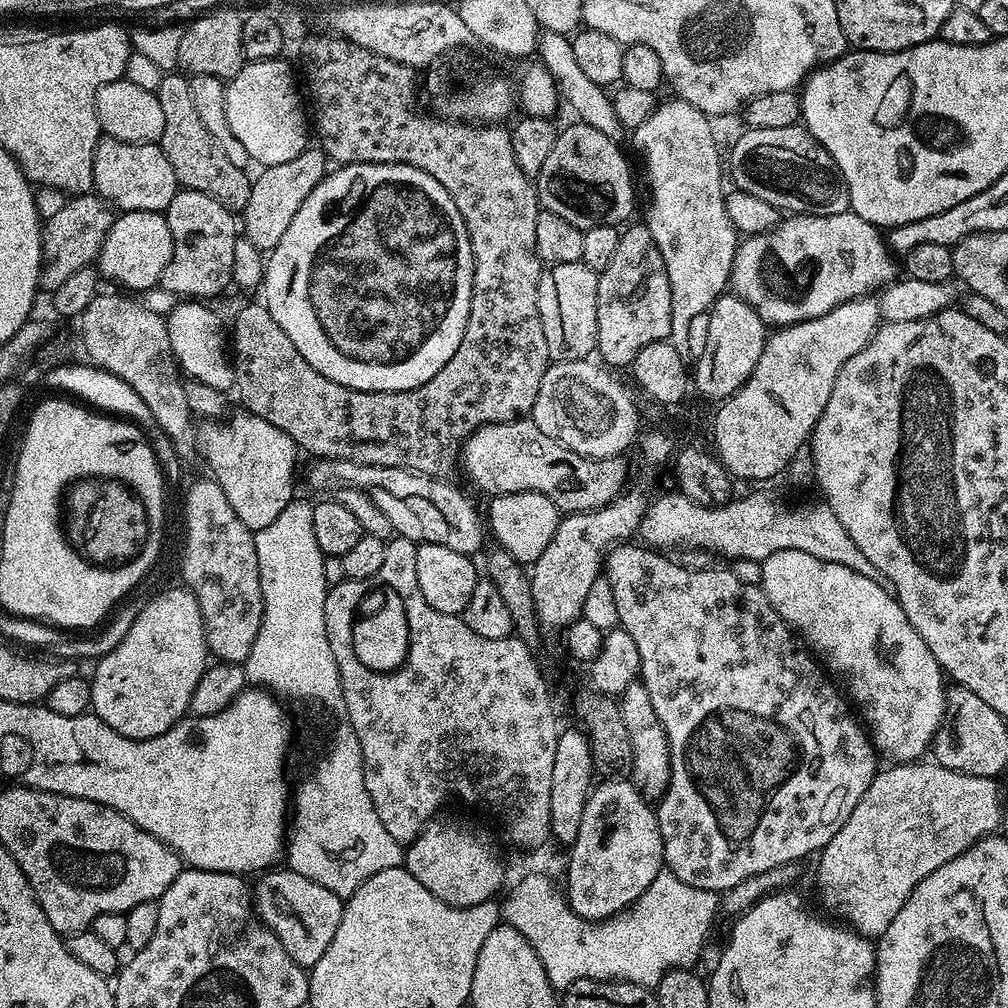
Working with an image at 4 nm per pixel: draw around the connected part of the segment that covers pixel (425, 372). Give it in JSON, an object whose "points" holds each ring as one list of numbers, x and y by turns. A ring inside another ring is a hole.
{"points":[[346,164,335,170,337,172,329,171,324,180,314,186,302,206,298,206,298,214,294,214,294,222,290,222,286,234,282,234,282,242,278,242,278,246,267,257,262,285,263,303,267,304,270,314,274,314,274,322,286,330,290,342,298,346,298,354,302,354,302,358,306,358,306,362,310,362,318,374,363,392,414,390,422,386,422,382,430,382,430,378,434,378,434,374,438,374,438,370,442,370,442,366,454,358,454,350,458,350,466,330,474,262,462,214,458,214,458,206,454,206,454,198,446,194,442,182,430,178,426,170,405,164]]}

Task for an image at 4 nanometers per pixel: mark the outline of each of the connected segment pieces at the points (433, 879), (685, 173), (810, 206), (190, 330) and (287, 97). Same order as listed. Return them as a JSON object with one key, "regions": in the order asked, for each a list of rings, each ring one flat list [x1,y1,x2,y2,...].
{"regions":[[[433,818,407,845,403,867,408,869,434,898,442,898,455,908,478,906,478,902,493,899,504,884,504,860,496,844,484,832,475,832,468,824,456,820]],[[671,99,665,104,664,101,657,103,646,122,634,129,631,136,644,167,644,184,648,187,648,205,642,220,662,254,670,282,668,341,683,361,691,363,693,356,687,342,690,323,707,312,727,289,739,241,724,205,726,172,722,167,722,152,720,156,712,133,713,121,690,106,690,102]],[[795,124,782,126,778,130,754,130,745,127,744,133,732,144,732,153,726,156,726,172,739,191,754,194,762,198,762,202,770,202,770,206,780,209,781,213,799,214,801,216,825,216,826,214,842,214,849,211,850,194,834,158,826,154,826,150,808,132,808,129]],[[180,302,173,312,168,313,168,333,170,346,176,355,176,363,180,365,181,373,189,380,206,382,206,386,214,386,227,393,236,383,236,370,230,355,230,340,226,335,226,324,220,321,220,316,212,308,207,308,204,302]],[[277,58,275,60,254,60,245,63,243,70,241,70,237,76,234,76,231,80,227,81,224,90,226,121,229,122,229,126,233,131,234,137,238,138,239,142,242,142,242,146,246,148,250,160,256,164,257,162,260,163,260,166,290,162,290,158,298,158,298,154,302,154,310,144,310,141,308,141,308,130,310,134,310,120,307,115,304,117,304,106,306,110,306,104,304,100,304,104,302,101,300,101,300,92,298,89,296,89,296,80,294,77,292,77,292,68,287,64,286,61,287,59]]]}

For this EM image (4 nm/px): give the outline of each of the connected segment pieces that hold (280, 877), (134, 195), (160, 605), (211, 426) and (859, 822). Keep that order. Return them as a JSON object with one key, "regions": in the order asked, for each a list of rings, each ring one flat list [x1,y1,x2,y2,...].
{"regions":[[[287,866,265,871,257,880,260,881,254,884,254,907,261,924,273,932,282,946,286,946,286,954,290,954,296,964,305,970,312,969,318,958,326,954,326,946,330,946,338,931,344,900,334,894,334,890,326,890,326,886,310,882,310,878,302,878,302,874]],[[101,135,94,150,92,187,95,195,108,201,113,209,160,214,167,213,170,202,178,191,174,166,170,166,170,158,166,158,159,143,131,144,105,135]],[[179,587,168,588,165,592,158,593,153,600,151,598,147,601,145,608,127,631,126,638,95,661,96,673,91,673,90,676,91,711,118,735,131,740,158,738,158,734,166,734,170,726,189,715,194,686,198,686,198,678,202,678,210,663,202,610,198,606,195,594,188,591,187,587]],[[240,410,240,413,233,418,229,424,225,422,204,422,199,425,196,434,196,447,199,455,204,455,204,460,208,463,211,479,222,486,222,494,230,501,230,506,234,506,234,514,246,522,246,526,253,530,259,530,270,526,282,510,286,510,288,503,294,499,292,483,296,480,296,456,298,449,296,444,278,426,270,426,262,418,252,415,247,410]],[[896,762,885,772,877,771,842,830,818,853,816,892,821,902,828,908,836,908,841,916,837,917,861,936,879,938,926,874,934,874,938,866,946,866,946,862,999,829,996,827,1004,808,1000,805,1000,788,993,777,971,776,935,762,924,763]]]}

